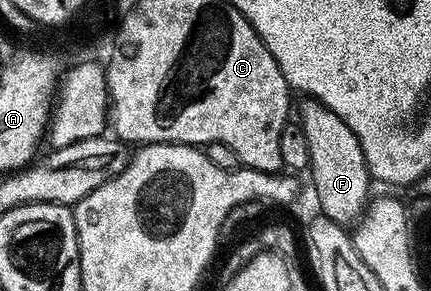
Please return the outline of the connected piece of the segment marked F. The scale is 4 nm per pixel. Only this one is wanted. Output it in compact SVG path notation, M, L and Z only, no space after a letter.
M313 98L303 99L302 109L297 109L296 116L302 119L302 136L307 150L307 158L309 160L308 175L314 183L314 192L318 195L318 204L321 215L327 216L332 222L343 226L353 226L362 219L371 199L370 184L372 185L372 177L370 171L366 168L366 159L362 153L358 139L352 130L348 130L348 126L340 118L336 118L336 114L332 114L332 110L328 110L322 103Z

